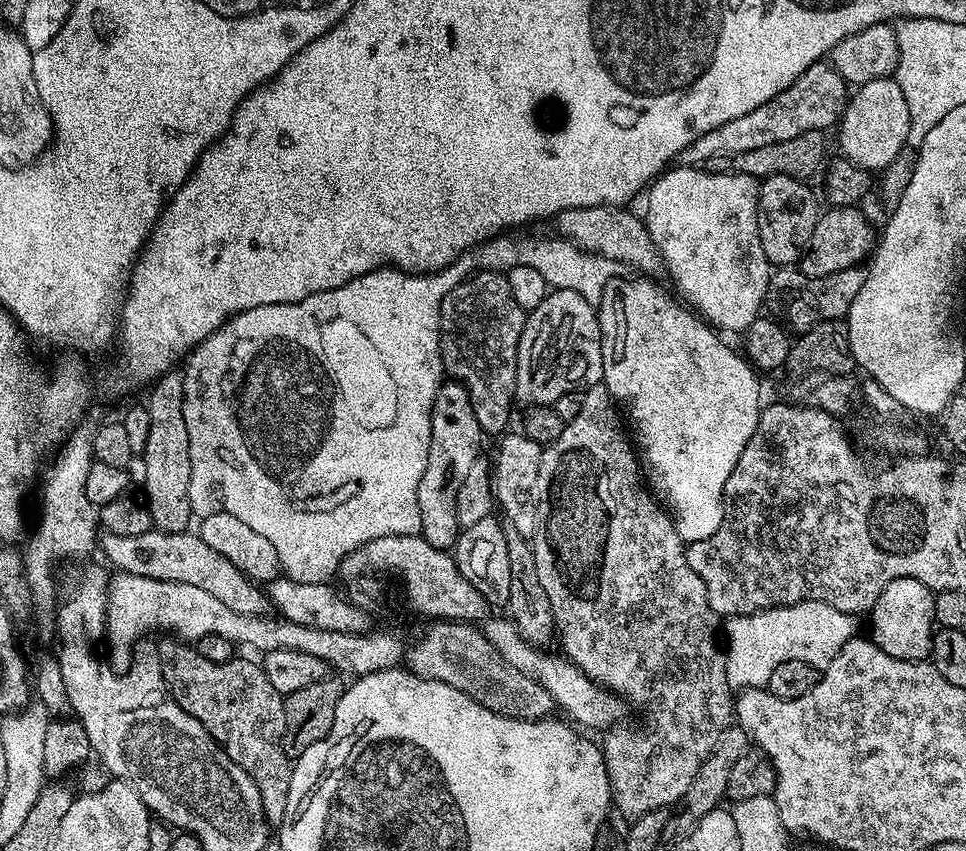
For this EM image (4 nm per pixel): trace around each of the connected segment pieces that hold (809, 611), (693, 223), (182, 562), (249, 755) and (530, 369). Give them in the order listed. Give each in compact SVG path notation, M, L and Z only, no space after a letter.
M804 600L787 608L733 616L726 624L728 682L736 690L763 688L770 682L770 674L782 662L795 659L823 670L840 653L842 646L857 635L856 620L853 613L834 610L834 606L821 600Z
M672 166L661 172L660 175L652 181L646 192L646 197L648 196L648 216L646 215L646 223L648 225L648 233L654 242L659 259L663 262L663 265L665 262L668 266L668 270L672 274L672 278L677 286L688 295L689 301L687 300L687 303L691 305L709 325L712 325L721 333L736 332L736 334L743 334L750 326L750 322L754 322L756 317L761 315L762 309L765 307L768 299L770 265L766 254L762 250L760 231L758 230L758 205L756 205L756 193L758 191L757 177L744 176L735 170L727 171L728 172L704 173L704 170L696 166Z
M153 530L146 534L110 534L104 532L98 548L99 551L104 551L105 558L113 564L113 569L116 572L129 572L130 574L138 574L142 578L154 578L166 582L186 582L190 586L199 586L201 590L214 594L214 598L219 598L224 605L230 606L230 610L234 610L238 614L246 614L247 616L269 615L270 601L267 591L257 581L249 579L240 572L238 566L232 565L218 550L211 549L195 531L161 532Z
M164 638L158 647L158 655L162 678L172 699L186 710L186 714L198 718L198 722L202 722L208 733L224 747L227 756L250 774L262 794L264 817L269 825L279 825L284 818L286 798L290 798L293 761L281 743L286 726L284 697L274 690L263 667L257 661L255 664L252 660L239 658L210 662L210 658L202 658L191 643L179 638Z
M557 288L555 290L549 291L547 298L542 302L542 306L538 306L533 312L527 313L524 329L522 330L522 338L518 342L518 362L516 363L516 400L522 402L525 400L525 405L533 406L533 405L555 405L556 400L558 398L562 398L562 394L566 394L567 392L575 392L577 390L583 390L585 388L590 388L594 384L599 384L604 379L604 371L602 370L602 334L600 333L600 318L597 312L597 309L590 302L586 302L586 298L582 298L582 294L578 294L574 290L562 290L561 288Z

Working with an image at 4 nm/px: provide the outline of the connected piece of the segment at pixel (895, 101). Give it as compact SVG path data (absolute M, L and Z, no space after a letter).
M895 78L859 85L844 105L844 113L838 121L839 128L843 159L853 160L869 170L885 168L908 144L910 106L906 106L906 98L902 98L902 86L898 86Z

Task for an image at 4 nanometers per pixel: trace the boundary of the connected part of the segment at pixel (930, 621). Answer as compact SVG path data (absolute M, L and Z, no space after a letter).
M894 578L872 607L872 632L870 639L892 658L903 660L928 660L932 654L932 637L936 624L936 597L932 589L921 580Z

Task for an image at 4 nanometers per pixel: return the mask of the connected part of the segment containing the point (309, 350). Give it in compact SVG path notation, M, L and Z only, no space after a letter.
M451 264L451 266L450 266L450 267L448 267L448 268L439 268L439 270L437 270L437 272L430 272L430 273L427 273L427 274L417 274L417 273L414 273L414 272L402 272L402 271L400 271L400 269L398 269L398 268L390 268L390 267L387 267L387 266L385 266L385 267L383 267L383 268L378 268L378 269L376 269L376 271L375 271L375 272L367 272L367 273L366 273L366 274L365 274L365 276L359 276L359 277L358 277L358 278L354 278L354 279L353 279L353 280L351 280L351 281L350 281L350 282L346 282L346 283L345 283L345 284L343 284L343 285L342 285L342 286L338 286L338 287L337 287L337 288L335 288L335 289L334 289L334 290L330 290L330 291L329 291L329 292L316 292L316 293L315 293L315 294L313 294L313 296L311 296L311 297L310 297L310 298L306 298L306 299L305 299L305 300L304 300L304 301L302 301L302 302L301 302L301 304L271 304L271 305L270 305L270 306L258 306L258 307L257 307L257 308L255 308L255 309L254 309L254 310L246 310L246 311L245 311L245 312L239 312L239 313L238 313L238 315L237 315L237 316L232 316L232 317L230 317L230 319L228 319L228 321L226 321L226 323L224 323L224 324L223 324L223 326L222 326L222 327L221 327L221 328L219 328L219 329L218 329L218 330L214 330L214 334L210 334L210 335L209 335L209 336L207 336L207 337L206 337L206 338L205 338L205 340L203 340L203 342L201 342L201 343L200 343L200 344L197 344L197 345L196 345L196 347L195 347L195 349L194 349L194 350L193 350L193 351L191 351L191 352L189 352L189 353L188 353L188 355L187 355L187 357L186 357L186 363L185 363L185 364L184 364L184 365L183 365L183 368L182 368L182 371L183 371L183 374L184 374L184 417L185 417L185 418L186 418L186 434L190 434L190 506L191 506L191 507L192 507L192 510L193 510L193 513L195 513L195 515L196 515L196 516L197 516L197 517L200 517L200 518L203 518L203 517L205 517L205 516L207 516L207 514L208 514L208 513L210 513L210 512L218 512L218 511L226 511L226 512L227 512L227 513L228 513L228 514L234 514L234 516L235 516L235 517L237 517L237 518L238 518L238 519L239 519L239 521L243 521L243 522L246 522L246 524L247 524L247 525L248 525L248 526L250 526L250 527L251 527L251 529L253 529L253 530L256 530L256 531L258 531L258 533L260 533L260 534L263 534L263 536L265 536L265 537L266 537L266 538L267 538L267 539L269 539L269 541L270 541L270 542L271 542L271 543L273 543L273 545L274 545L274 550L278 550L278 562L279 562L279 563L280 563L280 570L281 570L281 573L283 573L283 575L284 575L284 576L285 576L285 577L287 577L287 579L289 579L289 580L293 580L293 581L294 581L294 582L310 582L310 583L311 583L311 584L323 584L323 583L325 583L325 582L328 582L328 581L331 581L331 580L332 580L332 579L333 579L333 578L332 578L332 577L331 577L331 576L333 576L333 577L335 577L335 576L336 576L336 575L337 575L337 573L339 573L339 570L340 570L340 563L341 563L341 562L343 562L343 561L344 561L344 559L346 559L346 557L348 557L348 556L349 556L349 554L351 554L351 552L353 552L353 551L354 551L354 550L358 550L358 549L359 549L359 548L361 548L361 547L362 547L362 546L363 546L363 545L364 545L364 544L365 544L365 543L366 543L366 542L370 542L370 541L371 541L371 540L373 540L373 539L374 539L374 538L386 538L386 537L387 537L387 536L418 536L418 535L420 535L420 527L421 527L421 526L422 526L422 518L421 518L421 517L420 517L420 515L419 515L419 514L418 514L418 482L422 482L422 470L426 470L426 458L427 458L427 457L428 457L428 455L429 455L429 454L430 454L430 422L431 422L431 421L432 421L432 407L433 407L433 406L434 406L434 398L435 398L435 397L436 397L436 395L437 395L437 394L438 394L438 390L439 390L439 389L440 389L440 386L441 386L441 383L442 383L442 381L443 381L443 380L444 380L444 379L445 379L445 376L446 376L446 373L445 373L445 371L444 371L444 359L443 359L443 358L442 358L442 354L441 354L441 353L440 353L440 307L441 307L441 306L442 306L442 302L443 302L443 301L444 301L444 299L445 299L445 298L446 298L446 294L450 294L450 290L454 290L454 286L458 286L458 285L459 285L459 284L460 284L460 281L461 281L461 280L462 280L462 274L454 274L454 265L453 265L453 264Z

